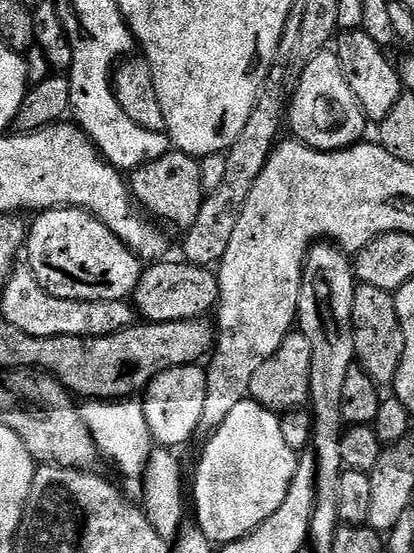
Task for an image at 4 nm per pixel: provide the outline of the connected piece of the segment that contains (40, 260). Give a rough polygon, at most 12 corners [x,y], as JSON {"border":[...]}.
{"border":[[86,210],[37,213],[26,265],[62,300],[131,299],[141,259]]}

